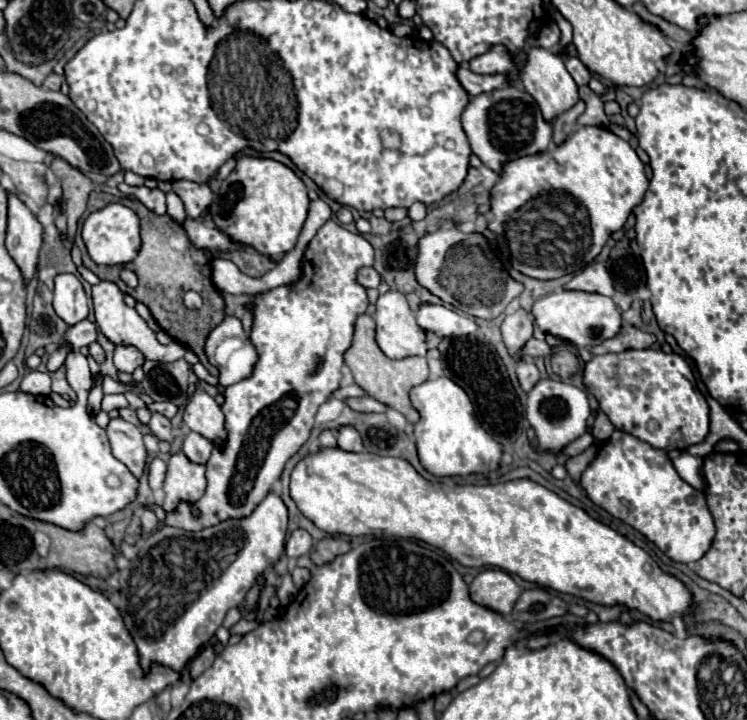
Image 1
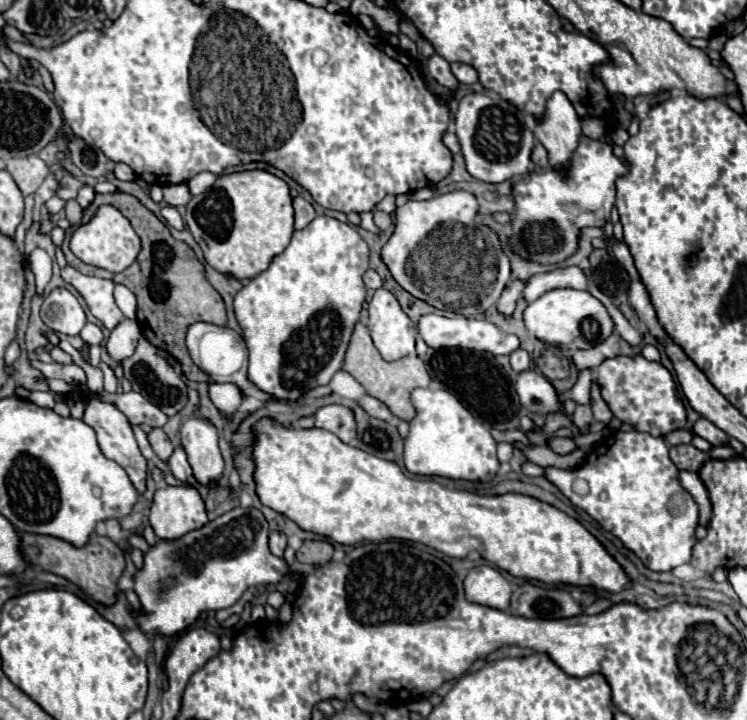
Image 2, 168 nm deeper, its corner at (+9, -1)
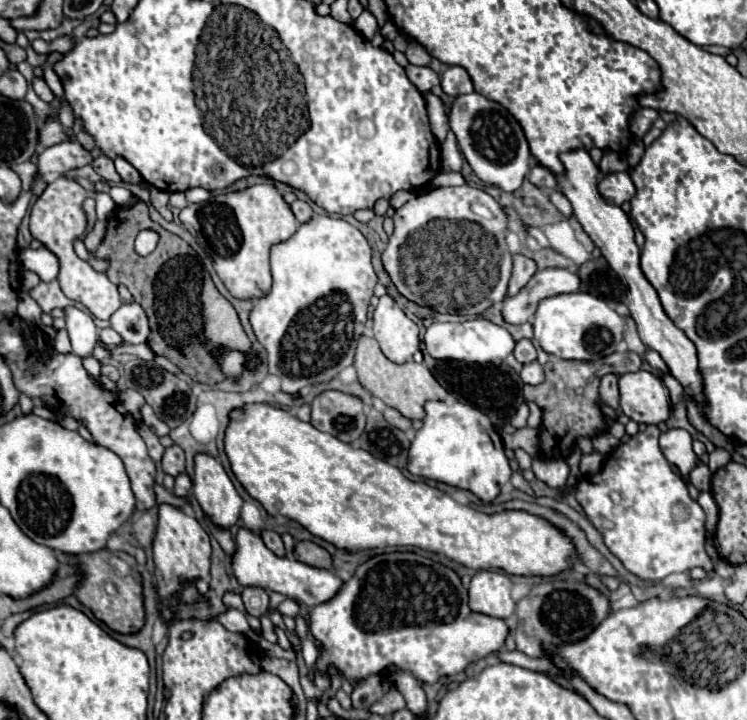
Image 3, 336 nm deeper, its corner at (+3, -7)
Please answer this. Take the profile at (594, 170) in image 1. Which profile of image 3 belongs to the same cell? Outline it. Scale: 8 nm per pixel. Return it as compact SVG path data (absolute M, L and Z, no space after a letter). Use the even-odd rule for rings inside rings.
M611 173L607 177L601 177L599 189L601 195L613 205L621 205L635 195L635 185L629 173Z

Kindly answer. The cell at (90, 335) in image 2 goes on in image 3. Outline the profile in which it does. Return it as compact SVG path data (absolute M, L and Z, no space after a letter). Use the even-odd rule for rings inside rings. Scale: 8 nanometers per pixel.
M111 327L101 329L101 331L99 331L99 339L101 339L101 343L107 345L107 347L113 347L113 345L121 345L121 343L123 343L121 335L119 335L117 331L113 331Z

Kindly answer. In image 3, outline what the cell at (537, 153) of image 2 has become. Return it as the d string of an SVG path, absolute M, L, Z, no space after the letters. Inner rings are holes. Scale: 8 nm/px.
M535 165L535 167L531 169L531 173L529 173L529 181L531 181L535 187L557 189L557 179L555 179L555 175L553 175L549 169L541 167L541 165Z

